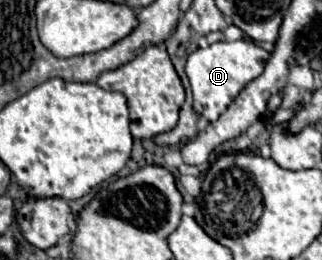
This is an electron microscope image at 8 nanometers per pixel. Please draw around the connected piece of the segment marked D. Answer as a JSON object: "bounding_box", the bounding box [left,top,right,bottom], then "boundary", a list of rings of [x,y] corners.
{"bounding_box":[185,40,271,120],"boundary":[[[251,40],[237,42],[215,42],[207,48],[197,48],[189,54],[185,72],[193,90],[193,108],[207,120],[217,120],[227,106],[237,98],[237,94],[261,74],[265,62],[271,58],[271,52],[255,46]]]}

